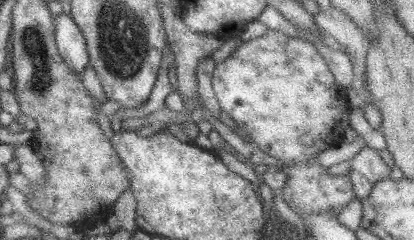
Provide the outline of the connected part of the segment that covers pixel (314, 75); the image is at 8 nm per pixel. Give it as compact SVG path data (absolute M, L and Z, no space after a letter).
M268 29L261 36L246 42L242 41L242 44L236 46L224 61L214 66L211 75L211 87L215 94L217 103L221 108L221 112L228 113L228 115L232 117L232 120L236 122L236 125L240 127L248 137L250 137L251 142L254 143L262 153L265 153L266 155L269 155L274 159L278 159L288 165L284 168L280 168L281 171L288 174L288 179L286 180L284 187L279 191L282 192L282 199L284 199L286 205L288 205L294 213L297 213L300 218L304 217L304 215L310 214L336 213L343 207L346 207L347 203L350 203L350 201L355 199L351 188L351 182L347 174L343 176L328 175L325 172L325 169L327 168L320 166L313 160L317 153L325 151L329 146L331 146L330 142L334 142L334 140L343 140L342 131L344 132L349 128L349 112L351 110L346 99L345 89L334 83L332 73L330 73L328 66L320 55L321 54L314 47L314 44L306 40L287 36L276 29Z

